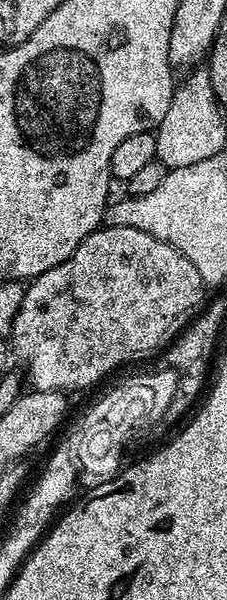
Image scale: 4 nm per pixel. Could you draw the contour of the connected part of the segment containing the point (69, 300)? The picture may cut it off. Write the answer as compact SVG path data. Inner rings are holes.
M106 224L94 230L61 264L41 272L37 277L30 279L29 285L23 292L23 303L19 309L17 319L17 330L19 334L27 341L27 350L31 353L31 386L36 390L57 390L62 391L63 386L91 386L94 382L99 382L106 376L110 370L118 368L122 362L127 362L130 358L135 358L138 354L147 354L150 350L162 351L164 347L175 341L180 334L190 325L192 321L200 314L200 311L209 301L208 283L203 281L201 272L192 262L182 254L173 244L165 240L157 240L149 232L141 232L141 228L129 228L128 226L108 226ZM47 362L48 370L43 370L43 365Z

